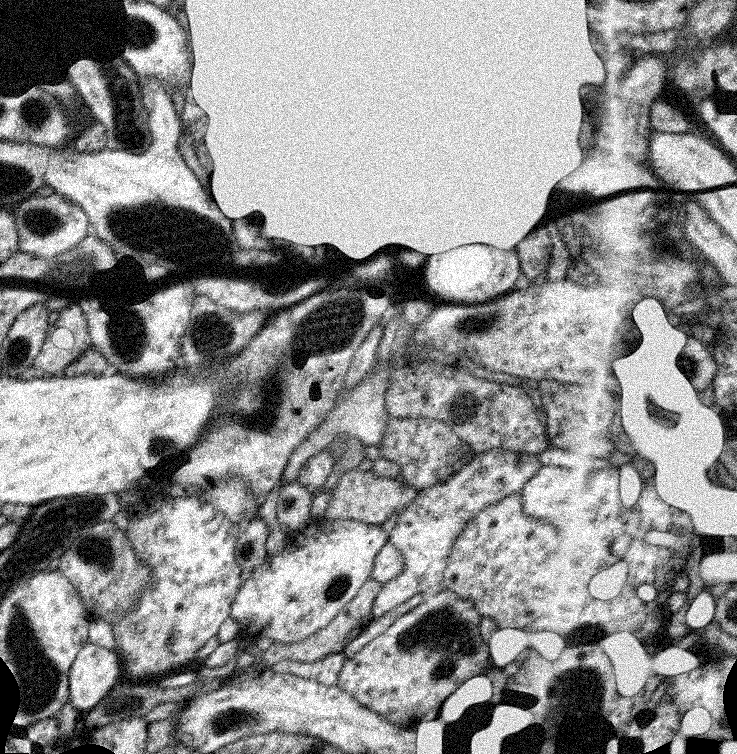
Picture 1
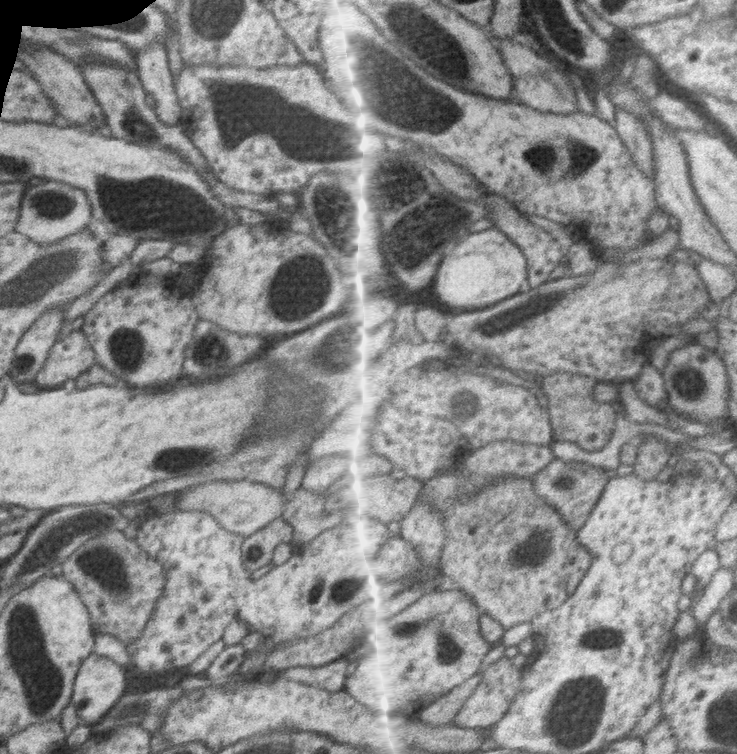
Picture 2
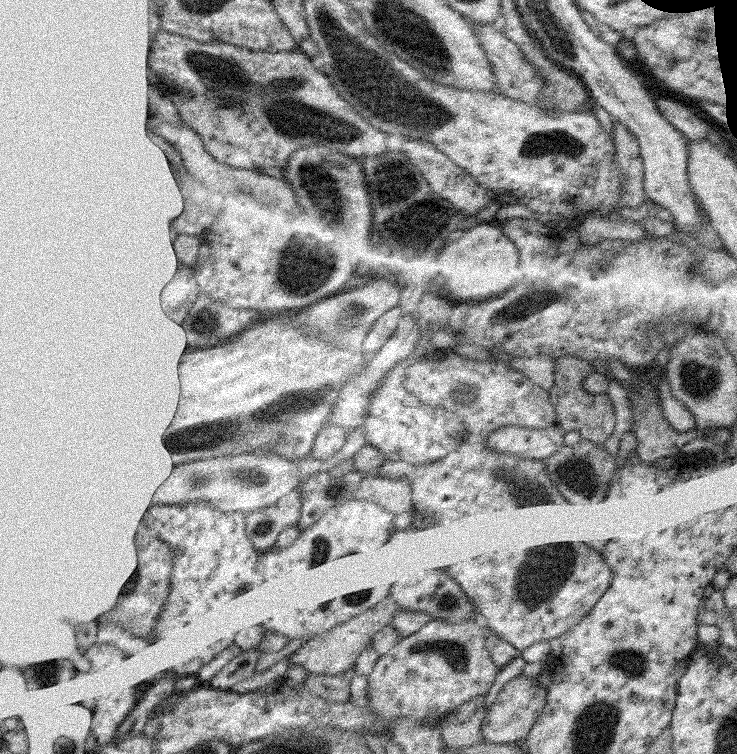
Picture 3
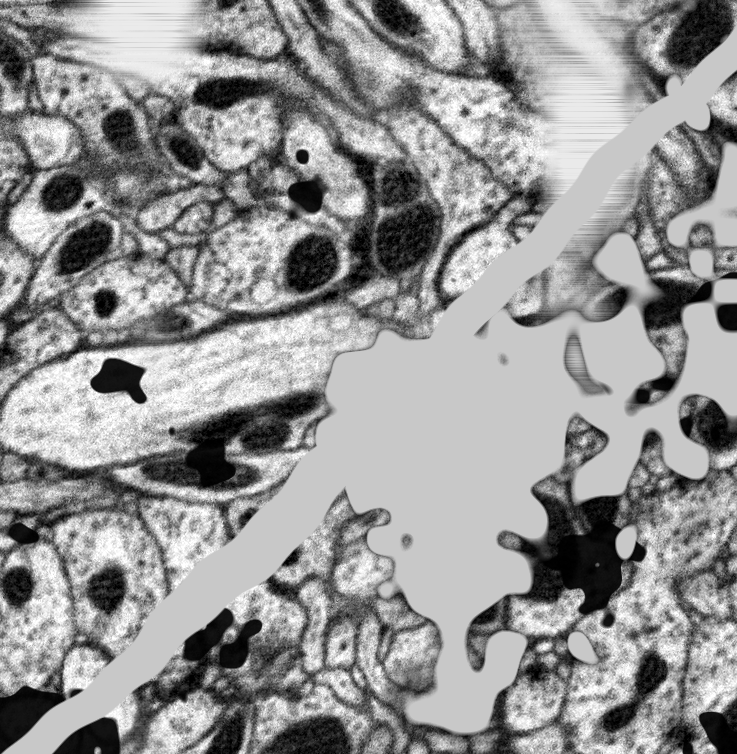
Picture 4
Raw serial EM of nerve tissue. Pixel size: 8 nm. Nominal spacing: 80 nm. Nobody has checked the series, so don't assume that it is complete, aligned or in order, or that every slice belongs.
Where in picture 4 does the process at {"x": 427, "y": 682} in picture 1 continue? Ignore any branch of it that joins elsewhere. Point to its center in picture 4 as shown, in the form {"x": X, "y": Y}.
{"x": 423, "y": 657}

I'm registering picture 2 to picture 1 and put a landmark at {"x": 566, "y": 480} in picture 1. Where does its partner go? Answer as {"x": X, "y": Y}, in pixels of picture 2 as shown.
{"x": 563, "y": 475}

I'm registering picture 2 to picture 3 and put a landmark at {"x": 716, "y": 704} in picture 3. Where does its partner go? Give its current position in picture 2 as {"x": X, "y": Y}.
{"x": 704, "y": 683}

